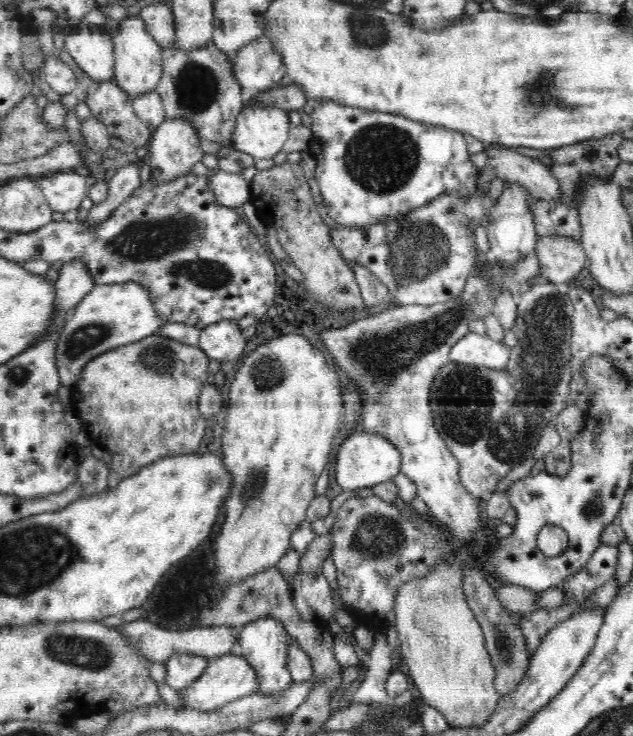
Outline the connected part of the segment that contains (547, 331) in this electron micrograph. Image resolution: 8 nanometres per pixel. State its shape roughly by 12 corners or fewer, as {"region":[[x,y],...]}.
{"region":[[517,298],[518,356],[448,361],[434,426],[479,499],[570,404],[574,305]]}

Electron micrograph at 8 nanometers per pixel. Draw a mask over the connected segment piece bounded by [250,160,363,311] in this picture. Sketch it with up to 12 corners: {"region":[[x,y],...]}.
{"region":[[302,166],[258,170],[250,201],[314,300],[362,308]]}

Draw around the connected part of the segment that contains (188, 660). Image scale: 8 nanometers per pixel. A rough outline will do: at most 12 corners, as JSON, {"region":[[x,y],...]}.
{"region":[[174,653],[164,662],[165,682],[177,691],[206,670],[208,658]]}

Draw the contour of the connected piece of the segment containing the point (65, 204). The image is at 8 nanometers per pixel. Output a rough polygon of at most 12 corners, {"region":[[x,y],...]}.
{"region":[[76,170],[41,176],[50,208],[80,208],[87,196],[85,173]]}

